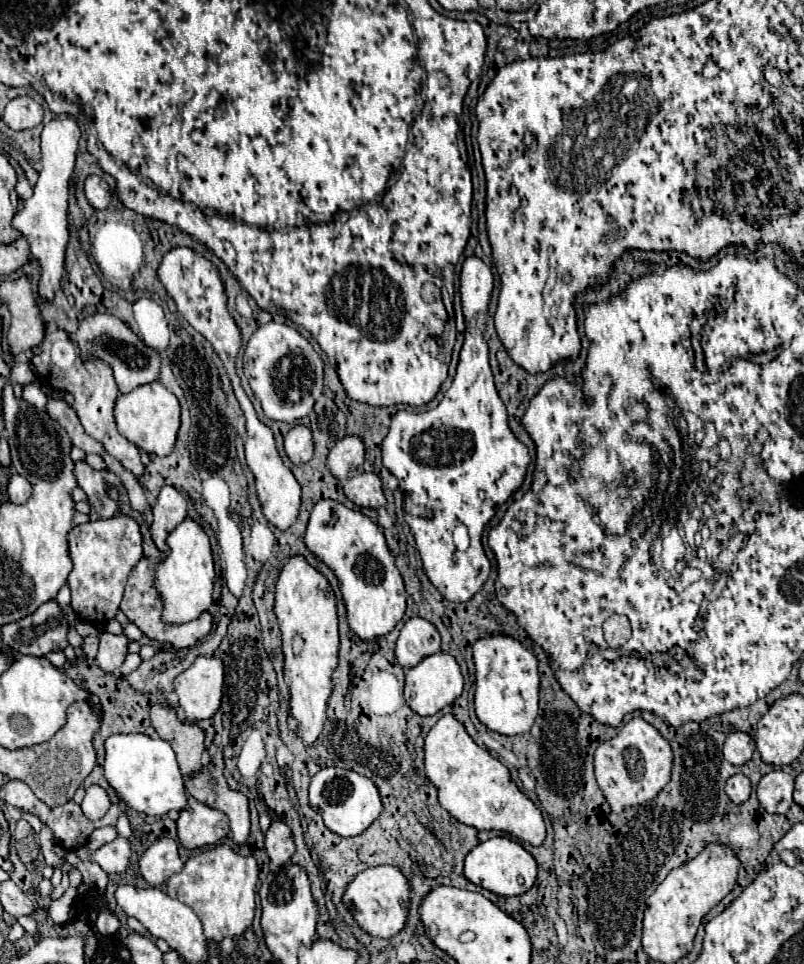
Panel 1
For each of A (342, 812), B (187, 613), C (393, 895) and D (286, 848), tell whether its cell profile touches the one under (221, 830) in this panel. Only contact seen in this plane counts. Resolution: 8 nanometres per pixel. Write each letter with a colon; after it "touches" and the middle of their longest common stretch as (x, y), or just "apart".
A: apart
B: apart
C: apart
D: apart

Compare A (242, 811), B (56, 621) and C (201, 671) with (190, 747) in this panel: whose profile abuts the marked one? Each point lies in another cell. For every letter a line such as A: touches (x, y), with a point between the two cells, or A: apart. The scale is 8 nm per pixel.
A: touches (195, 772)
B: apart
C: touches (186, 718)

